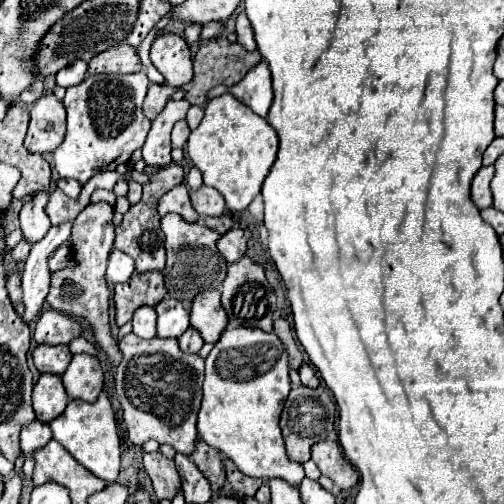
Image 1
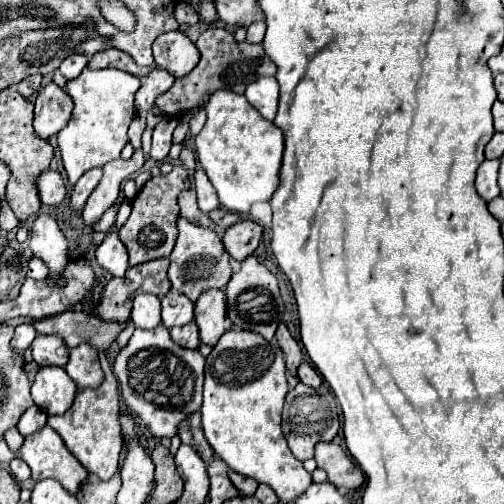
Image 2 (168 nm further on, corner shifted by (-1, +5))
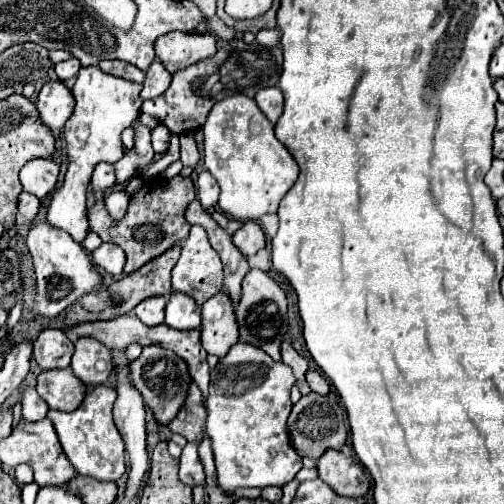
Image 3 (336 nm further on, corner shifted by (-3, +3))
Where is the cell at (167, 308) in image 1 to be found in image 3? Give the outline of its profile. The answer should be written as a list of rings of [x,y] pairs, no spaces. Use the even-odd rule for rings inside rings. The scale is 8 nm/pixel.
[[[175,291],[165,309],[165,323],[173,329],[197,329],[201,325],[201,309],[189,295]]]

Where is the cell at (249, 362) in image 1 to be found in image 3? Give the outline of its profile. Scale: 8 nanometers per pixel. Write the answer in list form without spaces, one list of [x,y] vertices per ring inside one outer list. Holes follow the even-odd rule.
[[[241,341],[211,369],[211,387],[205,400],[209,413],[206,433],[213,445],[217,479],[223,491],[229,493],[237,487],[283,487],[303,467],[287,433],[289,389],[293,383],[291,367],[283,361],[273,361],[263,349]]]

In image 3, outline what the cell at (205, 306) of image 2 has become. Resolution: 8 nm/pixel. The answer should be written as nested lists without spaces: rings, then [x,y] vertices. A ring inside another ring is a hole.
[[[217,293],[201,305],[201,343],[207,353],[223,357],[239,341],[239,329],[233,315],[233,301]]]

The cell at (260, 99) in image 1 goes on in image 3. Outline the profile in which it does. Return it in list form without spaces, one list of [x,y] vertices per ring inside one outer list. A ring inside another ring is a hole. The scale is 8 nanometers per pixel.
[[[279,87],[259,89],[255,95],[255,103],[271,123],[277,123],[281,111],[283,111],[283,93],[279,91]]]

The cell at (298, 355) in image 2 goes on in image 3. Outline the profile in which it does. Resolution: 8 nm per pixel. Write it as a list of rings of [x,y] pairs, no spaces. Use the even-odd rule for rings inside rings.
[[[283,341],[283,343],[281,343],[281,355],[283,355],[283,363],[287,363],[287,365],[293,369],[293,373],[295,373],[295,377],[297,377],[297,387],[299,387],[299,391],[301,391],[303,395],[307,395],[307,393],[311,391],[311,389],[307,387],[307,383],[305,383],[305,371],[307,371],[307,367],[309,367],[307,359],[305,359],[303,355],[299,355],[289,341]]]

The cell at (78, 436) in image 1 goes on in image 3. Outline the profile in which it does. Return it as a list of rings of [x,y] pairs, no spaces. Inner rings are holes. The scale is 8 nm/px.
[[[97,385],[87,391],[79,409],[71,411],[71,413],[63,413],[63,411],[47,413],[47,419],[51,419],[67,459],[71,461],[71,465],[75,467],[75,471],[79,475],[89,475],[99,481],[117,481],[127,471],[123,439],[121,439],[121,435],[113,423],[113,415],[111,415],[115,399],[117,399],[115,387]]]

